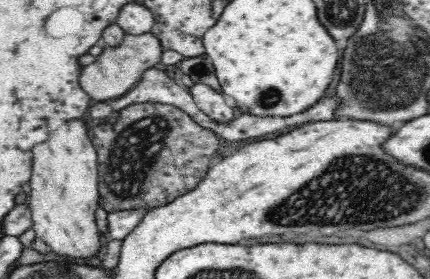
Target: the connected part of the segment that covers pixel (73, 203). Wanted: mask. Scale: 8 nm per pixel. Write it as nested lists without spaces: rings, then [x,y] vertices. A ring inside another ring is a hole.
[[[82,120],[64,122],[54,130],[54,134],[44,140],[42,144],[36,144],[34,160],[32,160],[32,180],[30,188],[32,194],[28,194],[28,206],[34,220],[36,238],[40,238],[44,244],[50,246],[50,250],[56,256],[64,258],[96,258],[100,252],[100,228],[96,224],[96,210],[100,208],[100,170],[98,170],[98,152],[88,138],[88,128]]]

